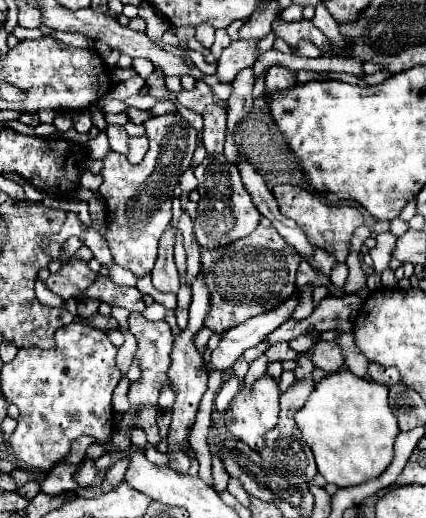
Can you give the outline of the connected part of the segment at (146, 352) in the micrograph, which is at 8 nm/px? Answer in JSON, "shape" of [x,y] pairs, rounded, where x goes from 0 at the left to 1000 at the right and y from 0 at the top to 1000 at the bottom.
{"shape":[[[308,604],[303,608],[303,635],[317,647],[326,670],[322,670],[322,693],[331,697],[331,732],[303,747],[303,782],[312,793],[322,793],[336,782],[364,782],[373,766],[373,747],[383,739],[397,739],[392,732],[392,712],[397,712],[397,681],[406,666],[406,647],[401,635],[387,620],[345,620],[331,604]]]}

